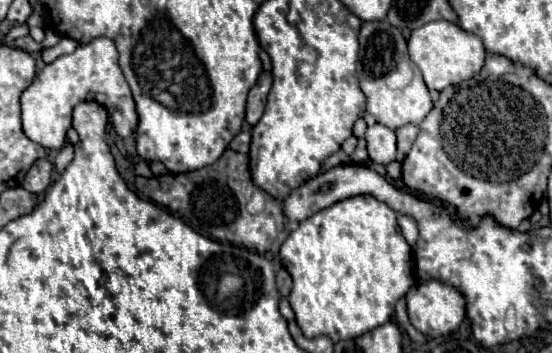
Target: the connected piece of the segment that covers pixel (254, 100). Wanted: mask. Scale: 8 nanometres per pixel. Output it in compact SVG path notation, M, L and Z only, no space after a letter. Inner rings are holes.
M262 72L258 82L256 82L256 86L248 94L248 110L246 110L246 122L248 124L254 126L260 120L270 88L272 88L272 74L270 72Z

